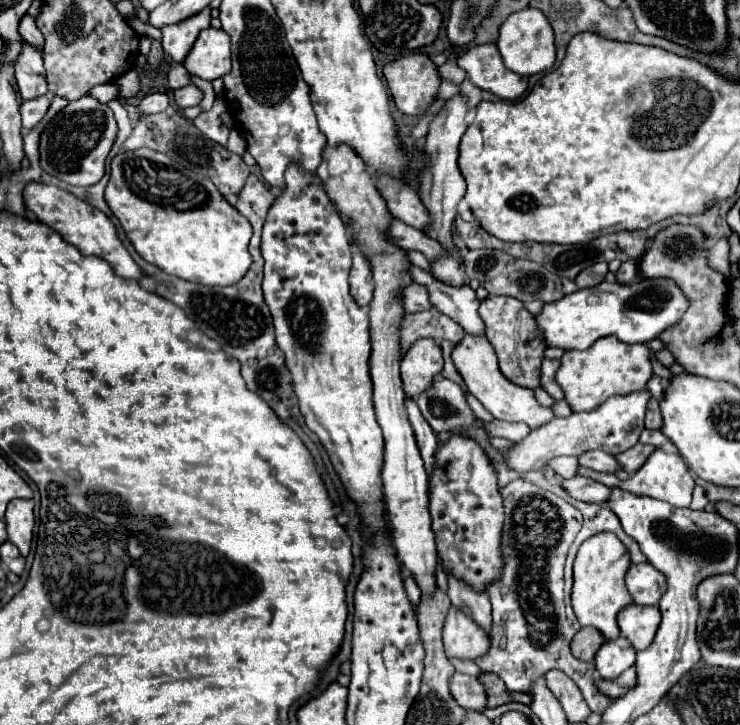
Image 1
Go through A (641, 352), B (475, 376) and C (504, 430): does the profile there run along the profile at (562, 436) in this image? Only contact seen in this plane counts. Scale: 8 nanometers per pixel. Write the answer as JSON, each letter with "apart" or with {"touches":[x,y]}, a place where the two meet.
{"A":{"touches":[607,399]},"B":{"touches":[543,424]},"C":{"touches":[523,438]}}

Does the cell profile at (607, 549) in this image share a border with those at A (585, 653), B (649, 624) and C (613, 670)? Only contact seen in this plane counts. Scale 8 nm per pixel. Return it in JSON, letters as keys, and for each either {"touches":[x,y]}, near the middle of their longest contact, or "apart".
{"A":{"touches":[595,629]},"B":{"touches":[616,617]},"C":{"touches":[612,639]}}

